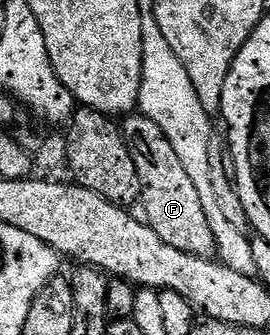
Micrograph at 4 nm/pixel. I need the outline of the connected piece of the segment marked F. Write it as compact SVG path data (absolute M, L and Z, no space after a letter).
M140 114L124 117L119 127L139 174L139 208L145 211L144 223L155 230L155 234L159 234L159 238L163 238L167 246L175 246L175 250L190 252L193 256L216 257L215 234L211 234L211 222L207 222L207 213L199 199L199 190L195 190L195 182L191 182L187 169L180 164L171 142L167 142L167 134L163 134L163 130L159 130L159 126L151 122L151 118Z

